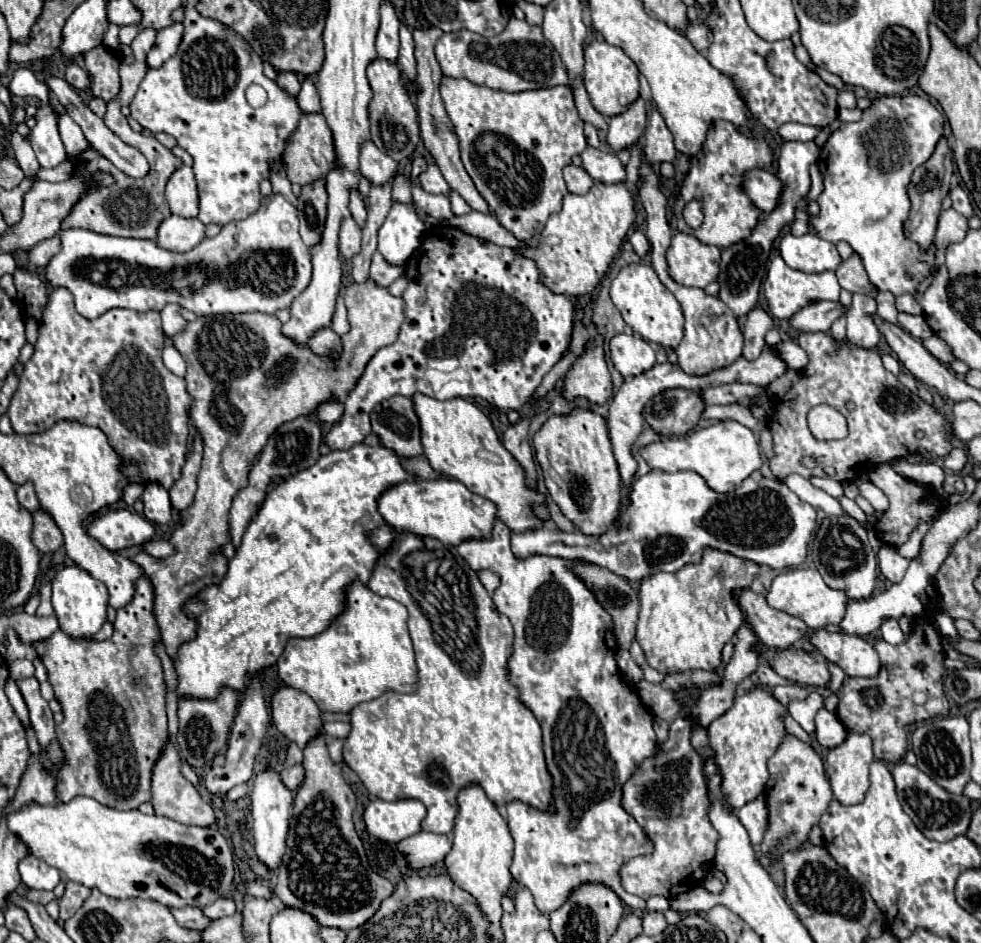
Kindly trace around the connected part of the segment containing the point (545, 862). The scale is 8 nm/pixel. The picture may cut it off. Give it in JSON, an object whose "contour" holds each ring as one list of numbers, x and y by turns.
{"contour":[[499,519,494,521,492,529,492,536,490,539,468,539,468,541,462,541,458,547,458,553,460,557,464,557,464,561,470,565,474,571,480,569,490,569,494,573,500,573,500,587,494,591,492,599,494,599,494,605,498,603,498,611,504,613,512,627,514,627,514,653,512,657,508,659,508,679,512,685,518,687,518,699,536,715,536,719,540,721,542,725,542,735,544,735,544,755,546,755,546,763,548,763,548,771,554,779,554,797,556,797,556,813,542,813,534,807,528,807,520,801,512,801,506,805,506,821,508,821,508,827,510,827,510,833,514,837,514,861,512,861,512,867,510,867,510,873,512,873,512,879,516,883,520,883,522,887,530,889,532,897,534,897,534,905,538,907,538,911,542,913,552,913,554,909,562,907,566,903,566,897,570,897,570,893,578,887,578,885,584,885,584,883,602,883,606,887,610,887,630,909,634,911,644,911,646,909,646,901,636,897,636,895,626,895,626,891,622,889,620,881,618,881,618,869,622,863,626,863,628,859,632,857,638,857,638,855,650,855,654,851,654,845,652,841,648,839,648,835,640,829,640,825,620,807,620,791,622,791,622,785,624,781,632,775,634,767,644,759,644,757,650,757,656,749,656,733,652,729,652,715,648,713,648,709,644,707,644,703,638,699,636,693,632,693,624,681,622,681,622,675,618,673,618,665,616,665,616,637,613,630,612,617,610,613,606,613,606,609,602,609,602,605,598,605,596,601,596,595,586,587,586,583,574,573,572,565,586,565,586,561,566,561,562,557,546,557,546,555,532,555,524,561,518,561,512,551,510,551,510,529,504,525]]}

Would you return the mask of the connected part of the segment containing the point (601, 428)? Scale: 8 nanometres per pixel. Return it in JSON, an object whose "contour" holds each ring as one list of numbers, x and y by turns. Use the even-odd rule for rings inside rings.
{"contour":[[576,407,568,415,552,415,540,431,536,431,534,449,548,493,562,513,582,533,606,533,620,509,620,473,612,453,606,419,584,407]]}

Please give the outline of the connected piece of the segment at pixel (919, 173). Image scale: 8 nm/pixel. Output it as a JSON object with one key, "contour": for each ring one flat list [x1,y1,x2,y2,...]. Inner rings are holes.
{"contour":[[942,137,936,145,934,155,914,171,912,183,908,185,908,195,910,195,910,201,912,201,912,209,910,209,910,217,906,221,906,235,910,239,914,239,922,249,928,249,928,245,934,241,934,235,936,235,940,203,948,195,950,179,952,179,952,171,954,171,952,157,954,157,952,147,950,147,948,139]]}

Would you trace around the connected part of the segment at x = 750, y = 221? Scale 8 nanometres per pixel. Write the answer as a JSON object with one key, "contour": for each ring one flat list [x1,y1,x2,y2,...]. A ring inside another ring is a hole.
{"contour":[[716,121,712,125,712,129,708,131,708,139,706,139,702,153,692,156,690,163,690,171,687,173,682,189,680,189,674,203,674,215,678,219,678,231,694,235,698,241,702,241,706,245,716,245,720,249,730,247,730,245,746,239,752,233,752,229,756,227,760,211,742,193,742,179,744,179,744,173,750,169,767,169,772,165,772,153,768,149,766,141,762,137,750,139,750,137,742,135,728,121],[692,197,698,197,704,203,704,223,698,229,692,229,682,217,682,209],[740,217,742,217,742,227,740,227]]}

